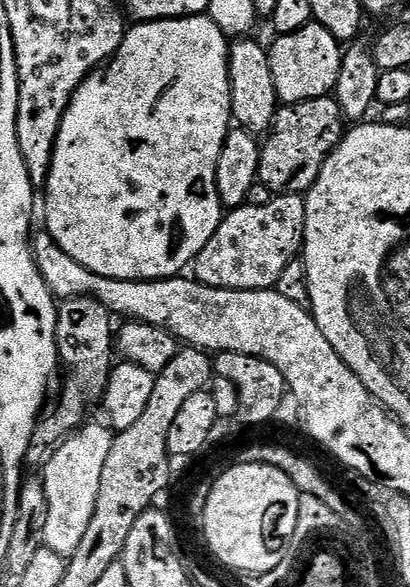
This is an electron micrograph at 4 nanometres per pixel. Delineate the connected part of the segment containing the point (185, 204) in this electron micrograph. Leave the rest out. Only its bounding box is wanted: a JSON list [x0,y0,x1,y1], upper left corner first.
[42,16,233,282]

